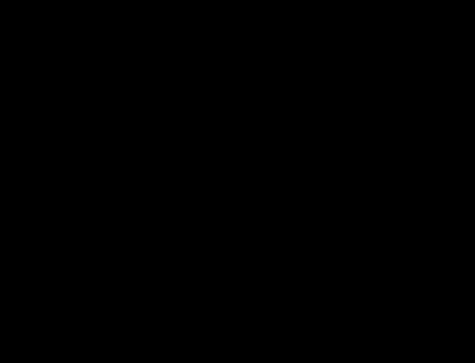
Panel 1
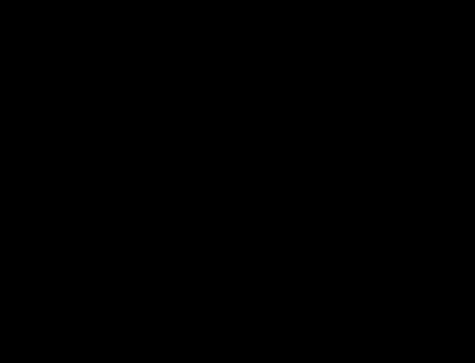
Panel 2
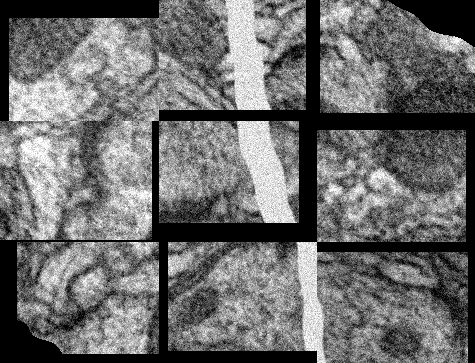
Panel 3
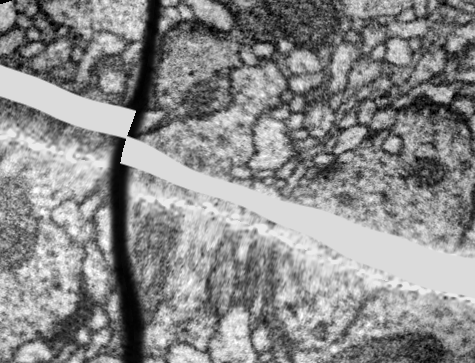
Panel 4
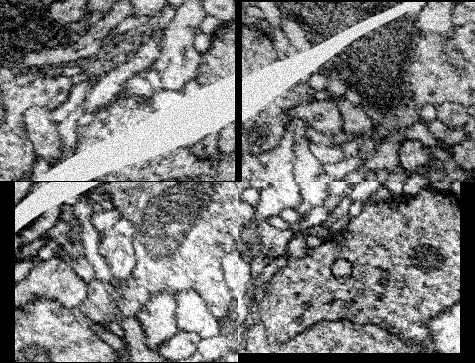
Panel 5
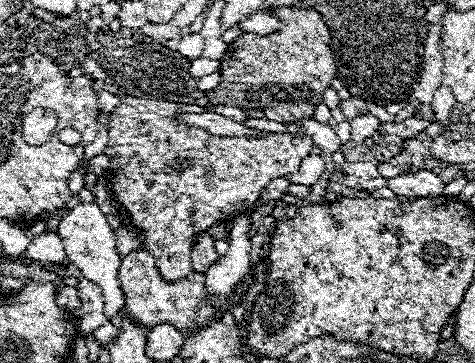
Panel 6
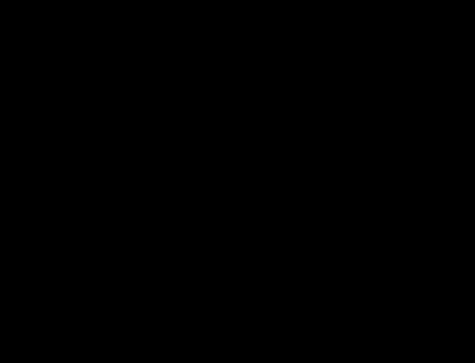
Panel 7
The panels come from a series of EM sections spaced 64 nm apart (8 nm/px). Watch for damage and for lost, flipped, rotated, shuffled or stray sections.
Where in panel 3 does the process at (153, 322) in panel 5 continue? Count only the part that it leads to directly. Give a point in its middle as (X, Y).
(50, 287)

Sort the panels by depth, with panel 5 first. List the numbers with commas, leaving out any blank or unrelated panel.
5, 4, 3, 6

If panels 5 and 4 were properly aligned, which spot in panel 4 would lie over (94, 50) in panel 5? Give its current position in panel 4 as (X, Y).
(90, 92)

